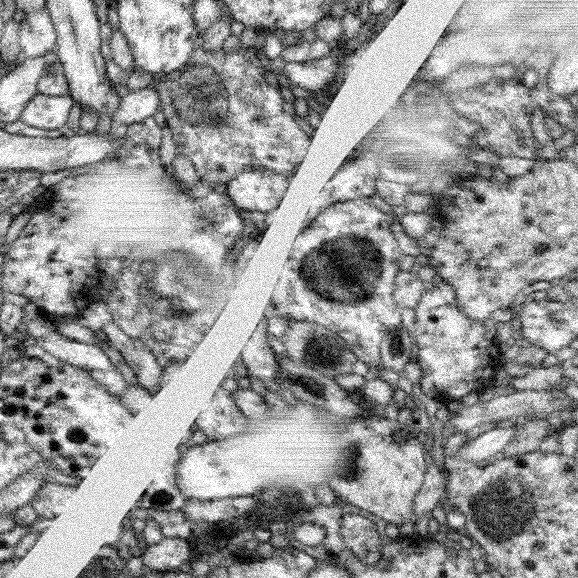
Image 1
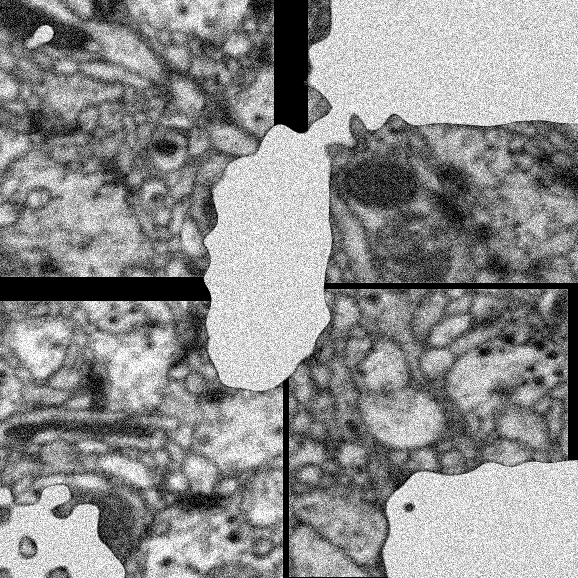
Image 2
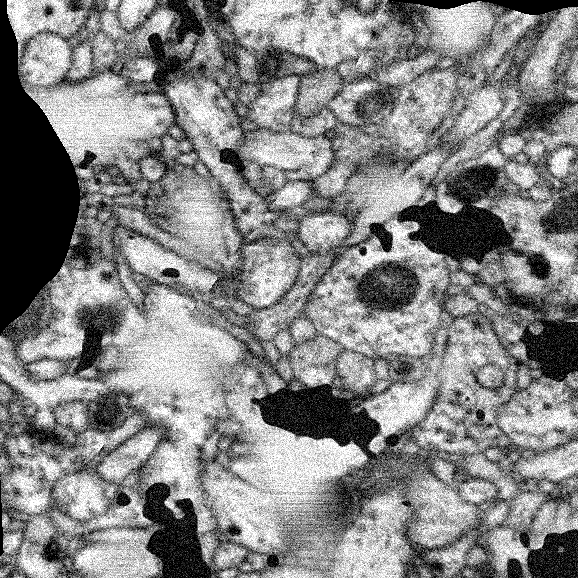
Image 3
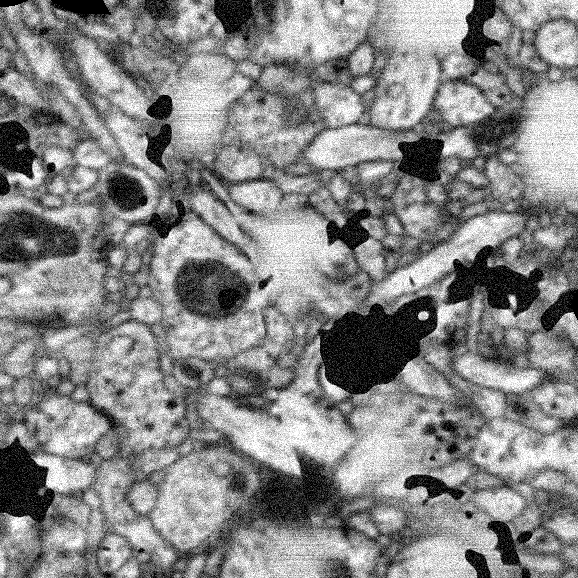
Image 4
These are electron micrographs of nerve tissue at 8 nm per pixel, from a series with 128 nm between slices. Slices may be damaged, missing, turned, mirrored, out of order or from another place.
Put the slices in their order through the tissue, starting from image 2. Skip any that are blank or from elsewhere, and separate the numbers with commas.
2, 1, 4, 3

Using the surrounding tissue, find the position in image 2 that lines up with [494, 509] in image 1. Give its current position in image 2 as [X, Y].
[103, 529]

